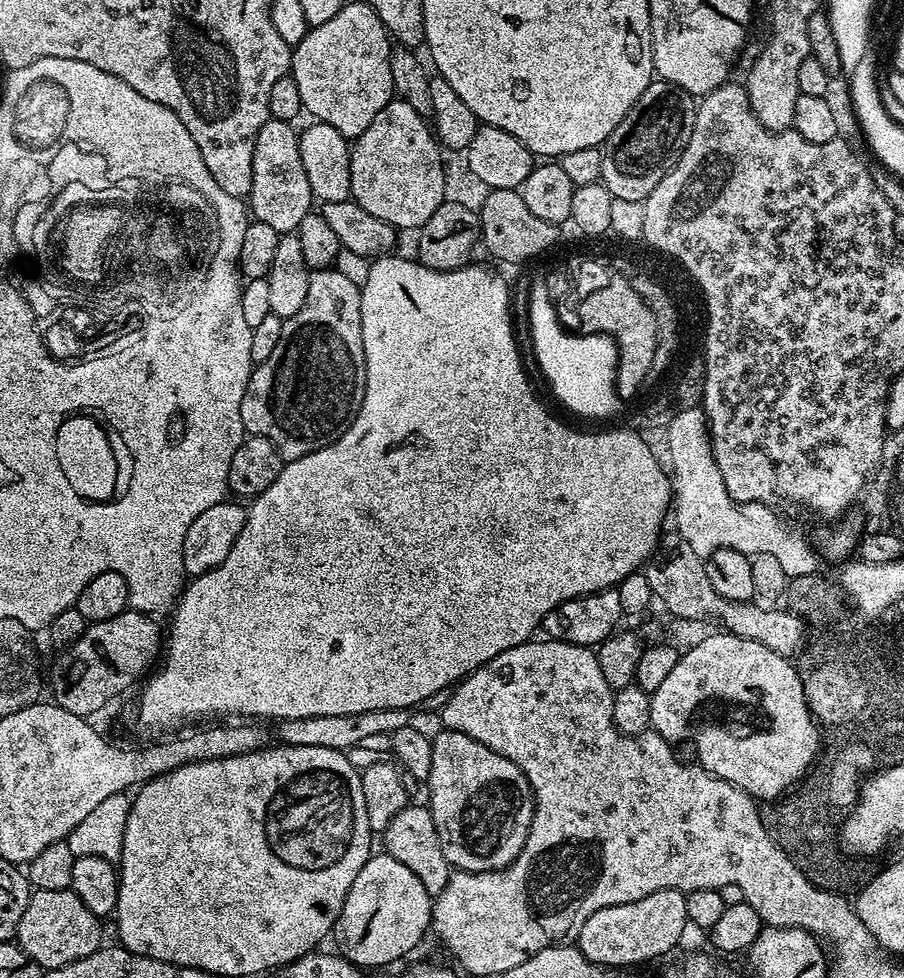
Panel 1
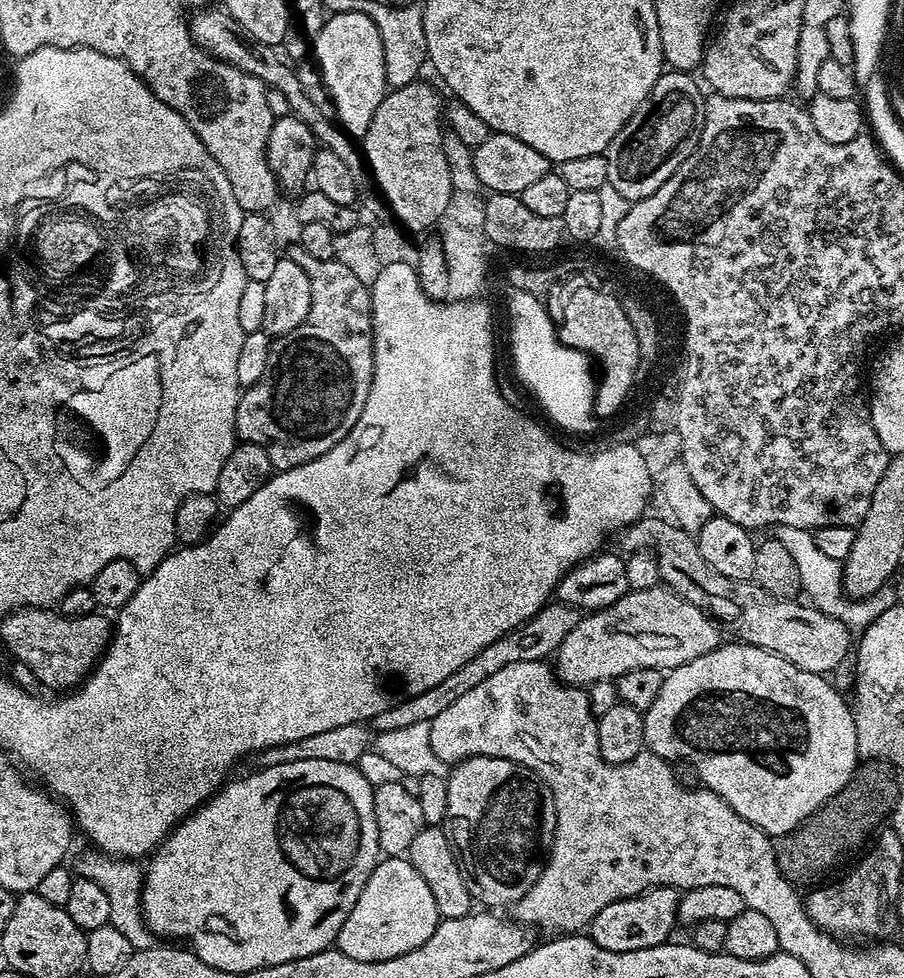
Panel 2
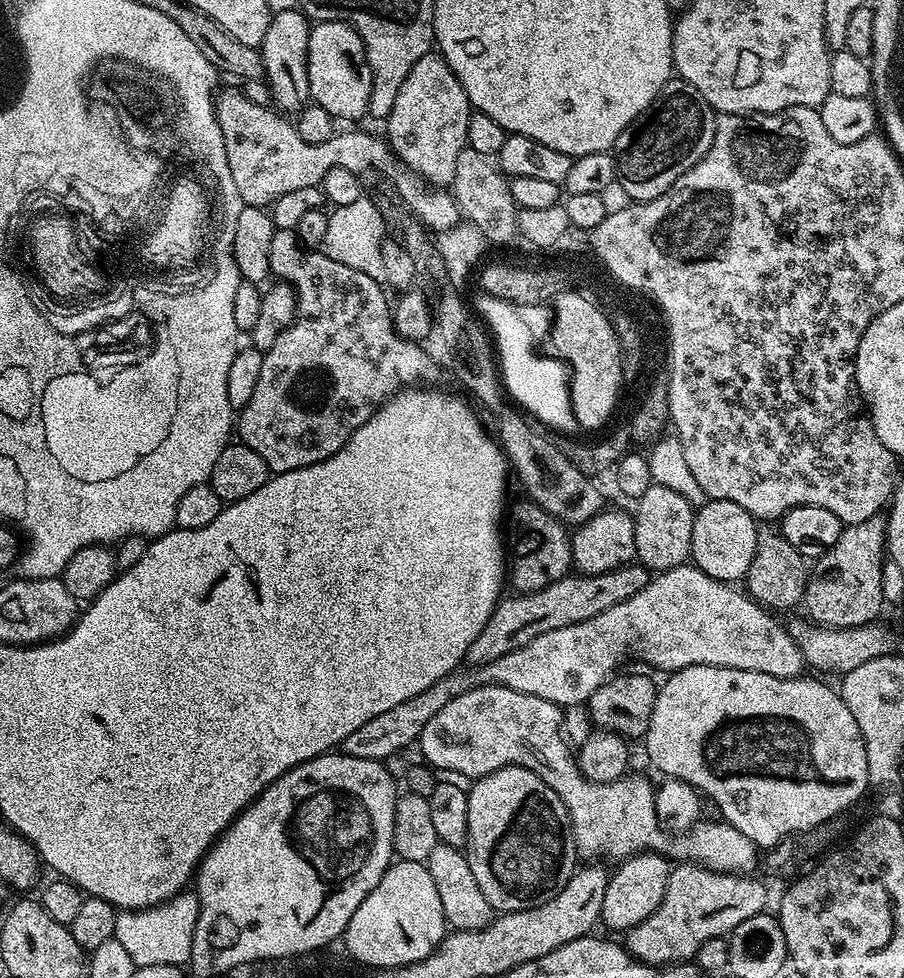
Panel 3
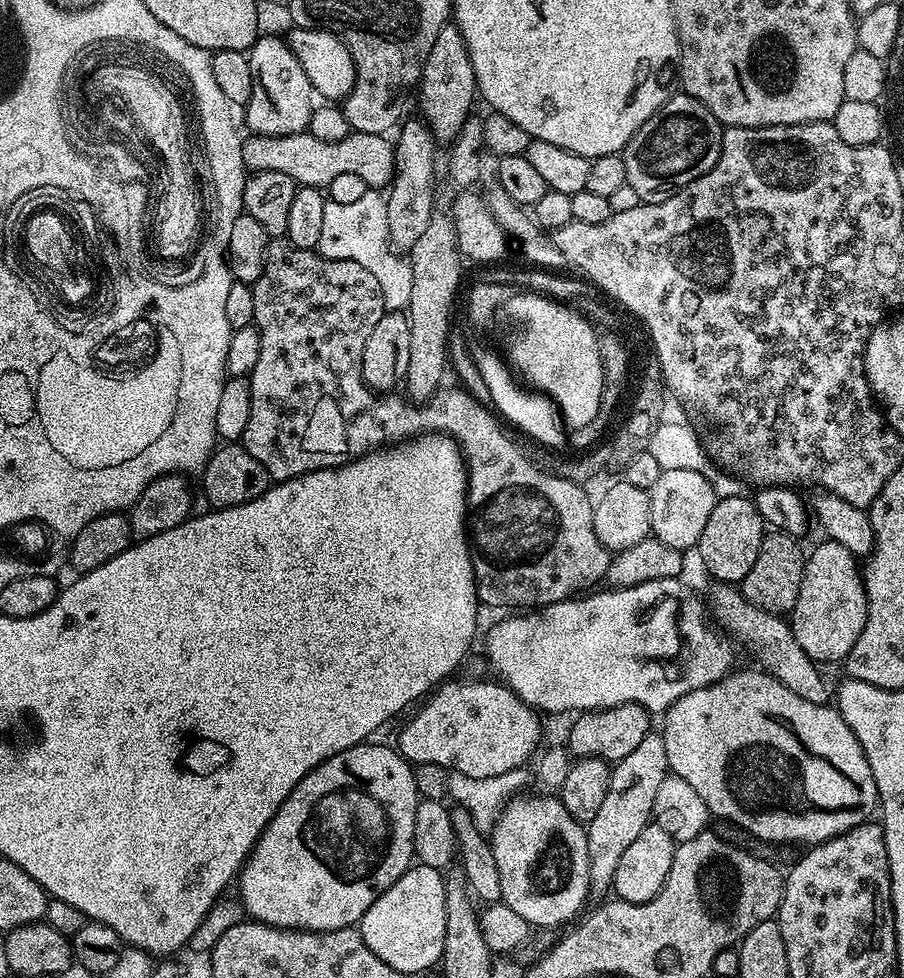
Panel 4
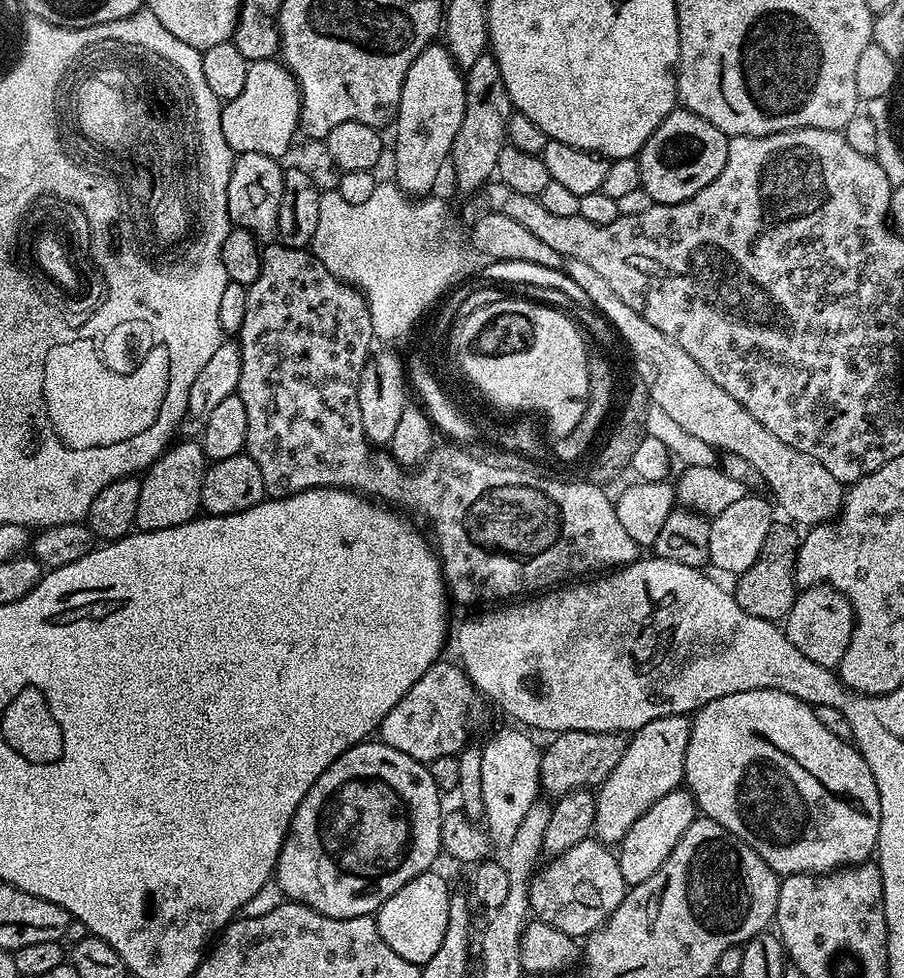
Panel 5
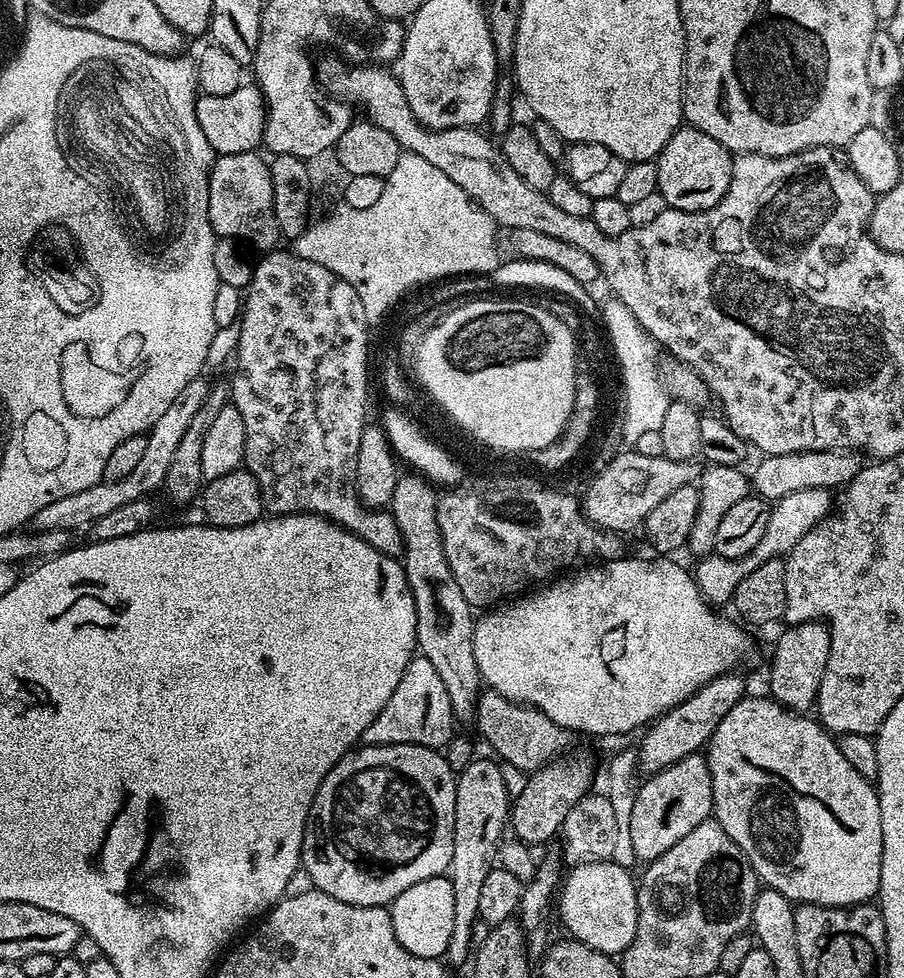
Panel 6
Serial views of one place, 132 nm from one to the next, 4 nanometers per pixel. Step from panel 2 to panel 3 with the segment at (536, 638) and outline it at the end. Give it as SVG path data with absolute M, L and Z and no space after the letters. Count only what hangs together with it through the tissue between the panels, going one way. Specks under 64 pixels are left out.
M633 562L623 564L621 568L610 570L597 576L581 576L569 574L558 582L550 582L542 590L512 594L512 597L501 599L490 614L486 626L470 642L467 663L472 666L489 664L494 658L502 658L502 654L510 654L510 650L518 650L526 646L526 642L534 642L538 634L549 633L558 627L572 626L574 623L586 622L604 610L633 598L648 584L650 573L643 564Z

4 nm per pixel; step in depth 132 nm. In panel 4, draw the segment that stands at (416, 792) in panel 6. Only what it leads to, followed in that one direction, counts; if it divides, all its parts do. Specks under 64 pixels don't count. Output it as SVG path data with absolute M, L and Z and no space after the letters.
M365 742L355 744L350 750L342 750L338 754L334 754L328 760L323 760L317 768L312 768L306 778L302 778L302 782L298 782L298 786L294 786L294 790L286 798L286 802L282 802L280 809L274 814L274 818L262 830L262 834L258 838L251 852L248 853L247 860L244 861L244 867L240 869L238 875L238 885L240 884L239 899L242 901L245 913L253 920L259 920L261 924L269 924L275 928L297 928L300 932L329 932L330 930L338 930L339 928L350 928L359 925L360 919L366 914L366 910L370 910L372 903L383 894L390 886L394 886L394 882L398 882L398 878L402 878L402 874L406 874L406 870L412 867L414 863L414 814L416 813L416 805L420 803L420 795L416 793L414 786L414 768L409 764L395 747L387 748L384 744L372 744L376 742Z

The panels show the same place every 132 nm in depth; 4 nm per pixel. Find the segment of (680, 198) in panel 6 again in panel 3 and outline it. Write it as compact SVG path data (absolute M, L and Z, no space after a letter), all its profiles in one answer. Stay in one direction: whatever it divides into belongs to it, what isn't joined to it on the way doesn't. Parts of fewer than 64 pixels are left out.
M679 78L668 80L658 98L654 98L654 102L650 102L650 106L646 106L646 110L642 110L616 139L616 179L626 194L630 194L634 202L666 194L666 190L670 190L670 186L674 186L674 182L710 150L716 117L717 113L690 82Z

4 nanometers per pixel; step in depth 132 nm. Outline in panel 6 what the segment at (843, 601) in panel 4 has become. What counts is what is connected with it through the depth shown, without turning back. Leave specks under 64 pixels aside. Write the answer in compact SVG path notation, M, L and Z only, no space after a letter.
M823 622L794 624L783 630L785 632L776 640L776 653L768 672L768 688L772 691L769 693L783 708L804 714L815 705L822 674L826 674L826 662L830 658L828 625Z

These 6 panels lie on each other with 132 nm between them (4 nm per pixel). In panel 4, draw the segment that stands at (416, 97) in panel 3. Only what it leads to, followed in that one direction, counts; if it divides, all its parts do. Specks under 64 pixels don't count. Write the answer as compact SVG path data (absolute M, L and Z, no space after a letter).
M455 23L445 24L442 30L438 30L438 38L434 38L434 46L424 63L424 69L420 75L418 93L420 92L420 112L419 115L426 121L428 129L437 141L451 142L462 130L462 126L470 118L468 112L472 108L472 99L477 99L476 79L474 78L474 66L470 66L470 54L466 50L466 42L462 34L456 29Z

